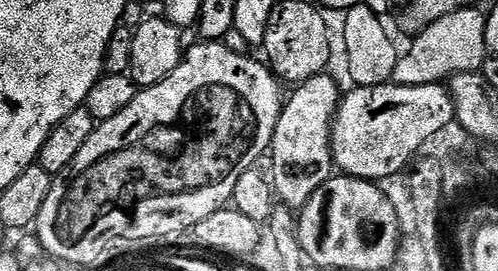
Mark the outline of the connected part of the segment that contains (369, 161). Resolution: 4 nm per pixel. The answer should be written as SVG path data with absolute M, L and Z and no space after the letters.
M429 83L426 86L405 87L394 84L384 86L357 86L341 99L332 122L333 161L342 175L363 178L380 183L380 178L393 178L405 165L418 157L425 142L434 141L445 129L454 125L453 95L444 85Z

